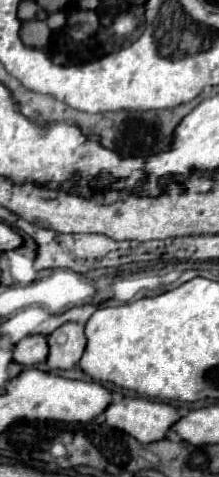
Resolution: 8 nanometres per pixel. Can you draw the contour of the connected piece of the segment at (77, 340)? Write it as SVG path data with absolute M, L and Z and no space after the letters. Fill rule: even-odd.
M67 322L61 328L57 328L55 332L51 332L47 336L47 344L49 344L49 356L47 356L47 364L53 370L65 370L65 368L73 368L85 348L85 334L83 334L83 326L75 324L75 322Z

